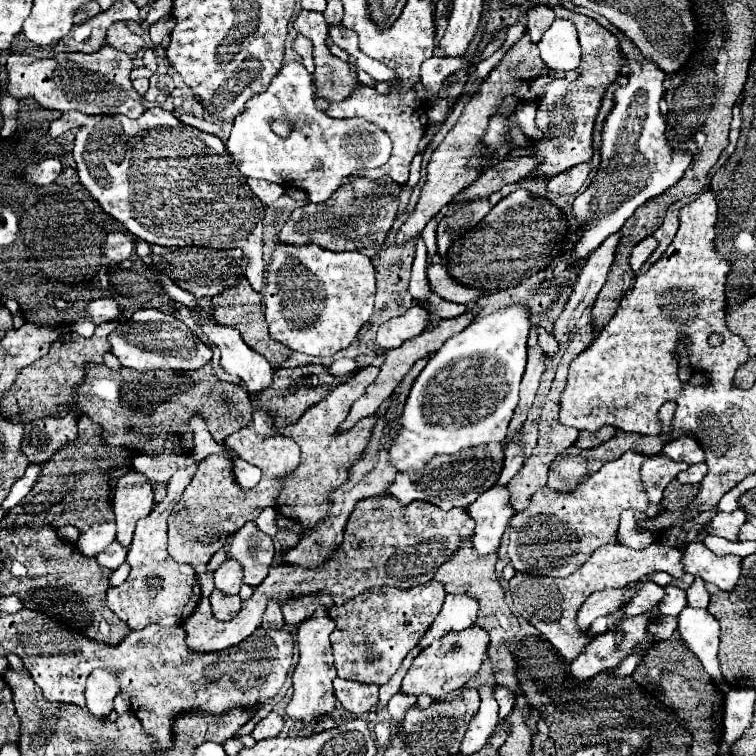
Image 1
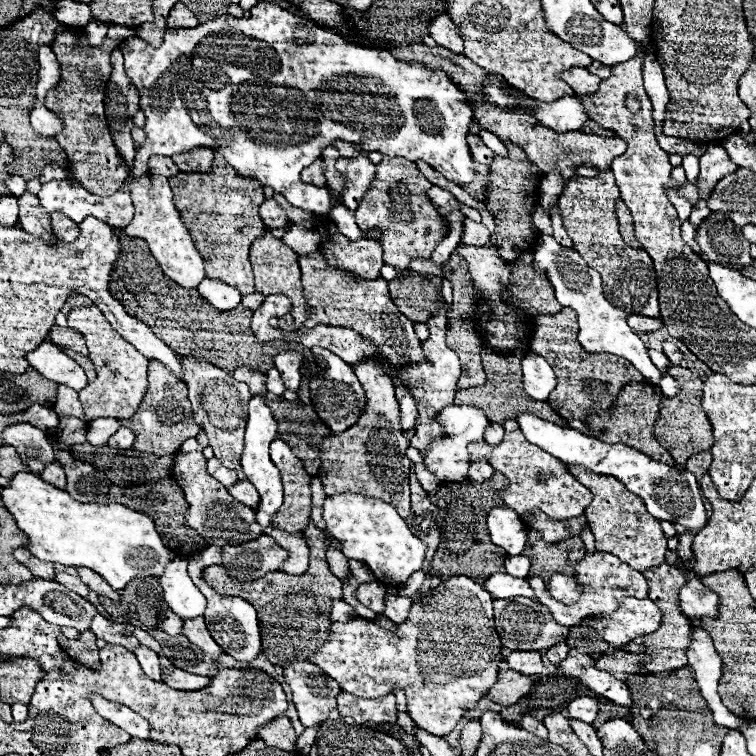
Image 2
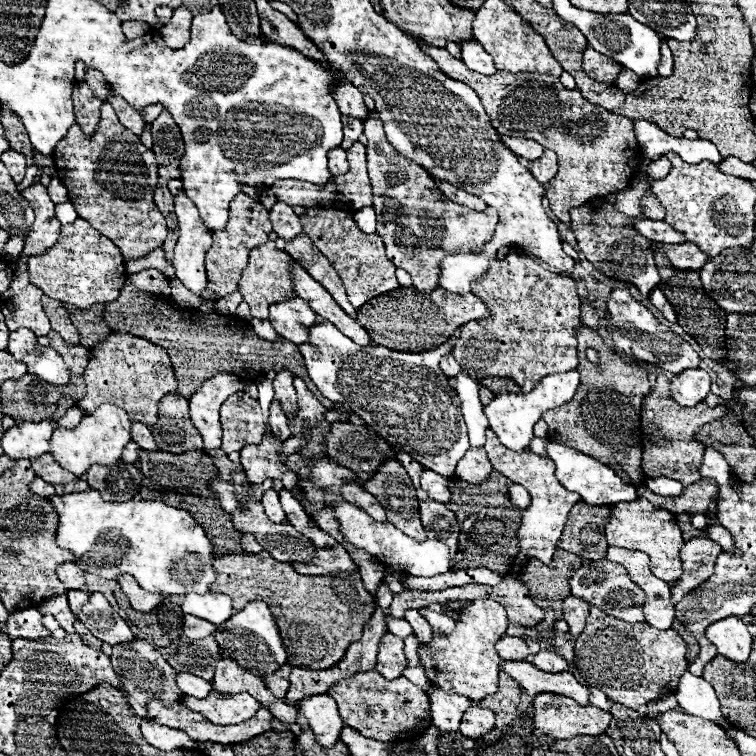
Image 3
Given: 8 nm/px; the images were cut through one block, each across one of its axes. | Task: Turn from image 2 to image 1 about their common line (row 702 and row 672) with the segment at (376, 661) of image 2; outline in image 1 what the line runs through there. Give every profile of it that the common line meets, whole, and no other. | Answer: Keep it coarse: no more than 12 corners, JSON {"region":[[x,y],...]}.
{"region":[[476,624],[414,658],[402,690],[444,700],[476,676],[490,644]]}

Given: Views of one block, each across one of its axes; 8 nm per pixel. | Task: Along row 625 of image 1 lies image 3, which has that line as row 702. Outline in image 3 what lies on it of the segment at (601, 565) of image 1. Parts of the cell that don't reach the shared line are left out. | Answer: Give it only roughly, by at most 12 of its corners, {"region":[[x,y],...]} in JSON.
{"region":[[536,694],[534,732],[554,740],[604,734],[610,712]]}

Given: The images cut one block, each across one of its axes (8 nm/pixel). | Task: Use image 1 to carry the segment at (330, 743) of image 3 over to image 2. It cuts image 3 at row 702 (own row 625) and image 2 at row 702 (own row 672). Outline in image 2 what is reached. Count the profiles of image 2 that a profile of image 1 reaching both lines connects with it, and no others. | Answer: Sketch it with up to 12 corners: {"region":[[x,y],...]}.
{"region":[[288,664],[284,680],[306,728],[336,708],[340,686],[316,664]]}

